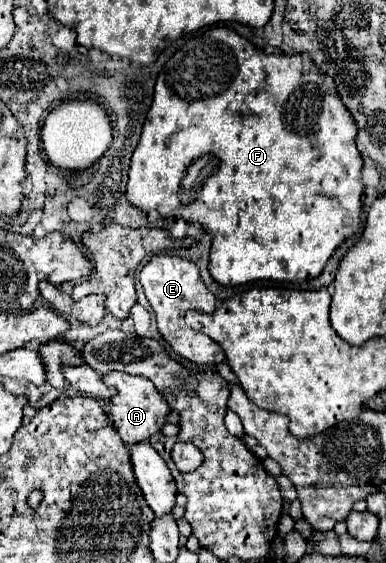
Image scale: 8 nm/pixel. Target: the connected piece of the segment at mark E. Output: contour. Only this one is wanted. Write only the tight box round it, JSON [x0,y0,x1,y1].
[139,254,225,364]

